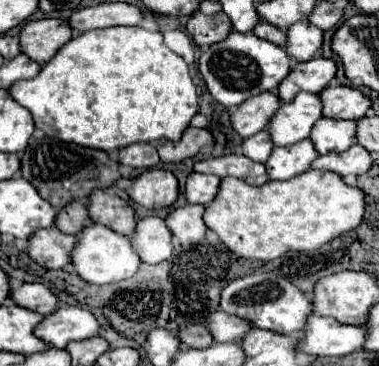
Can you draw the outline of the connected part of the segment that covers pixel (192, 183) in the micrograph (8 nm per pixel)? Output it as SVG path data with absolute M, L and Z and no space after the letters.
M192 173L186 181L186 197L188 201L214 201L220 181L216 175L202 175L202 173Z

